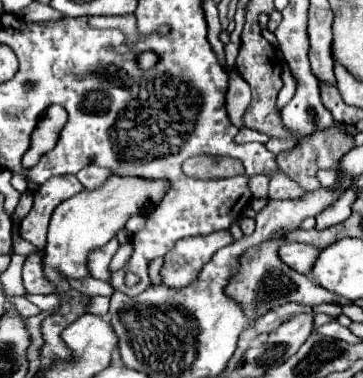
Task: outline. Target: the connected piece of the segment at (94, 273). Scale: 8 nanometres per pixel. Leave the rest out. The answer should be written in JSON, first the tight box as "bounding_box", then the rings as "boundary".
{"bounding_box":[88,239,118,283],"boundary":[[[114,239],[114,241],[110,241],[110,243],[106,243],[106,245],[98,247],[98,249],[94,249],[88,255],[88,271],[90,271],[90,277],[100,279],[104,283],[110,281],[110,267],[108,267],[108,263],[114,257],[116,249],[118,249],[118,241]]]}

